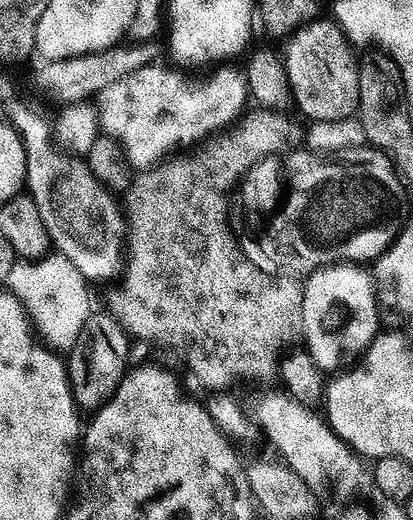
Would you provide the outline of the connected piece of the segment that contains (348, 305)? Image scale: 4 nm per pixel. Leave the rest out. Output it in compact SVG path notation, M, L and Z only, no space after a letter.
M334 263L314 269L304 282L303 339L309 343L307 352L322 371L340 370L344 357L360 358L377 338L379 290L374 274L365 269L357 263Z

